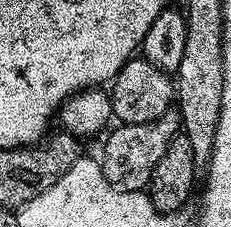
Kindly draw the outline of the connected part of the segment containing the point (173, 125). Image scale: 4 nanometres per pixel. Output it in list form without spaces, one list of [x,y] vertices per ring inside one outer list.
[[[169,109],[165,115],[149,123],[125,123],[117,128],[117,131],[107,132],[104,155],[99,156],[100,167],[113,187],[121,191],[144,191],[151,184],[158,161],[162,161],[162,153],[166,153],[173,137],[181,134],[180,113]]]

